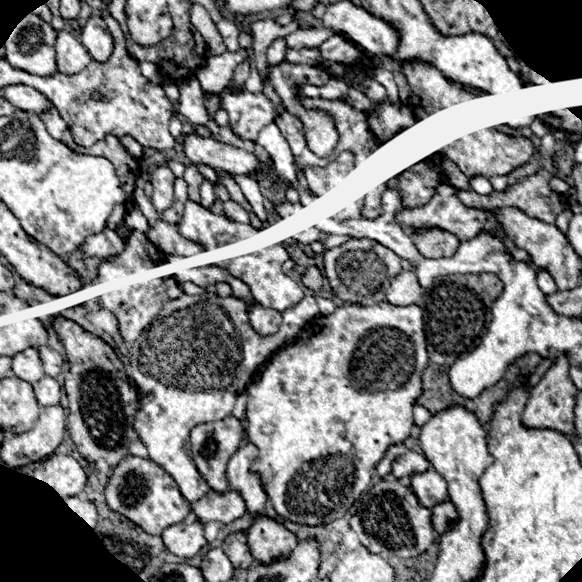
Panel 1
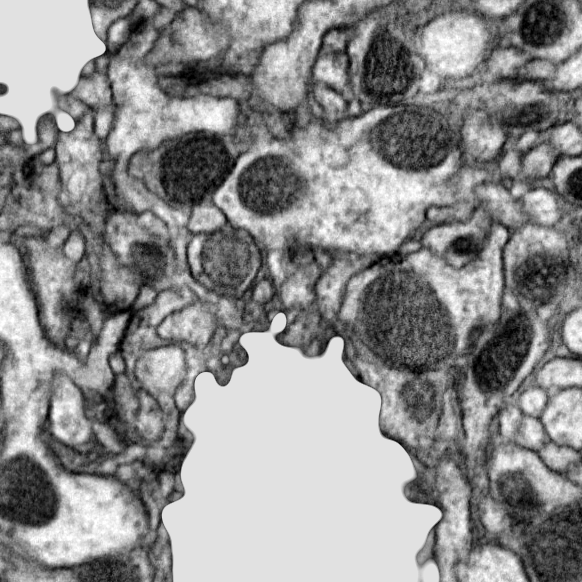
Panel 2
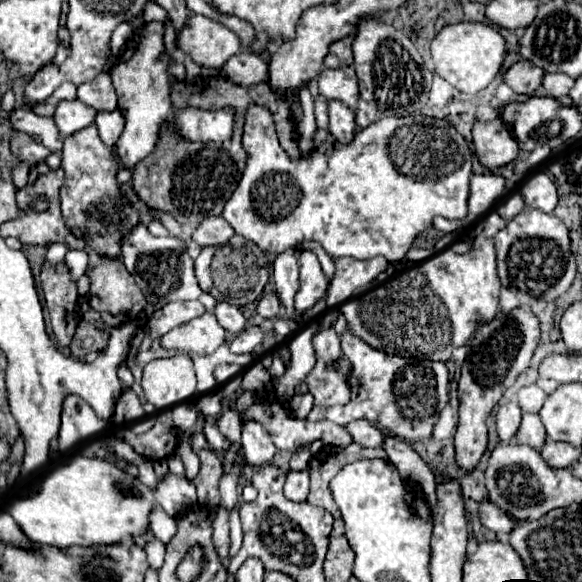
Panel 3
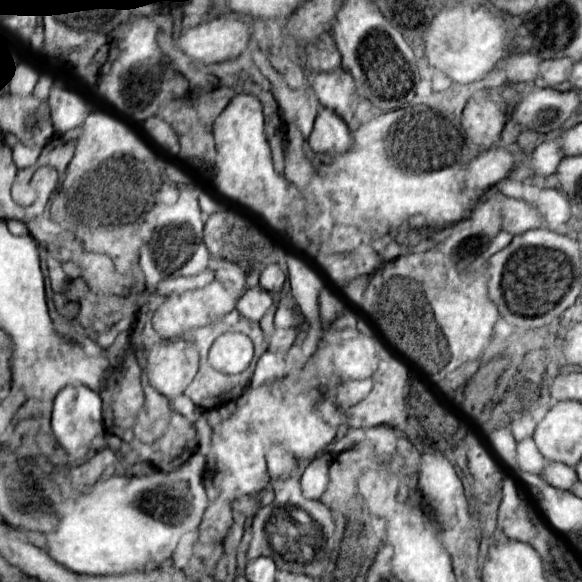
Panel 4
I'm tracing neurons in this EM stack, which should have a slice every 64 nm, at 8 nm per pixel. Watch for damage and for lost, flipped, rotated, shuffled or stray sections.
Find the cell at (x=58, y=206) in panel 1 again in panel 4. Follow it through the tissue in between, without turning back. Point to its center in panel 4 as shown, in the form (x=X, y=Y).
(x=417, y=560)

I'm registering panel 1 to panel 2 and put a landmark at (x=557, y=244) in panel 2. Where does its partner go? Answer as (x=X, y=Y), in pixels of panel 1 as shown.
(x=143, y=526)

